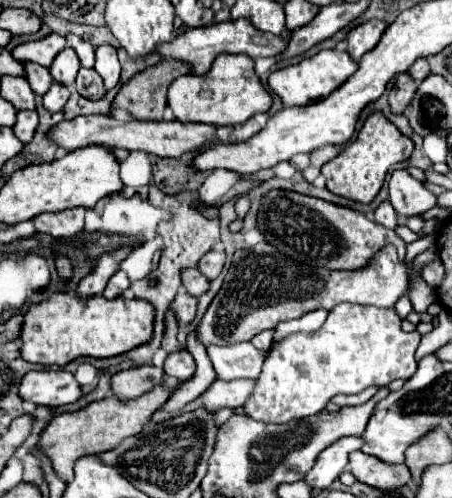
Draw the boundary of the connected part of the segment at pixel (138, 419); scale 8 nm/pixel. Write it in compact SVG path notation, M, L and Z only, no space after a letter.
M163 380L157 388L153 388L153 392L147 392L145 396L139 396L139 398L133 398L127 402L121 402L119 398L111 396L111 398L103 398L99 402L93 402L83 410L59 414L43 430L39 448L43 454L47 454L51 458L57 476L71 482L73 466L81 456L107 452L109 448L115 448L117 444L121 444L125 438L139 434L143 430L143 426L151 422L151 416L169 400L169 396L173 394L173 390L179 384L181 384L179 380Z

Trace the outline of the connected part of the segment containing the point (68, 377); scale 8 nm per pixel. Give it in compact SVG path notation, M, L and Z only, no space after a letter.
M65 370L27 372L21 382L19 394L27 402L33 402L37 406L49 406L49 408L73 404L83 396L75 376Z

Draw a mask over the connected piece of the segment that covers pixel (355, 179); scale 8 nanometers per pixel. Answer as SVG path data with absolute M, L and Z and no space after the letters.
M373 112L365 120L365 126L357 134L355 142L351 142L337 158L327 162L321 168L321 174L327 180L329 192L353 202L371 204L383 186L389 166L405 162L411 156L411 152L413 152L413 142L407 136L403 136L381 112Z

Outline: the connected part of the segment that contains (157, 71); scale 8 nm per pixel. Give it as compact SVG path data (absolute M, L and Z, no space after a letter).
M163 60L133 76L119 90L113 108L125 108L137 120L161 120L167 106L167 88L183 74L191 74L191 66L181 60Z

